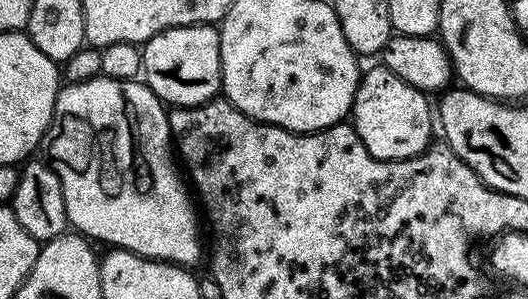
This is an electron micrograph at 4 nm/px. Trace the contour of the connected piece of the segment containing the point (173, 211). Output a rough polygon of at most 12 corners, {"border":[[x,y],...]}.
{"border":[[139,79],[64,84],[43,145],[72,230],[204,260]]}

